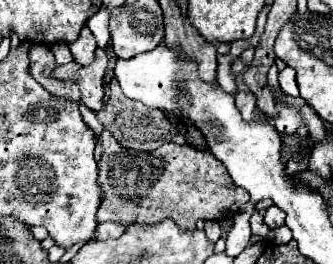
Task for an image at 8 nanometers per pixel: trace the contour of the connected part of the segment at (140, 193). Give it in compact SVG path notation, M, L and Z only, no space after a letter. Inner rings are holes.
M103 131L99 141L103 145L99 183L107 195L97 211L99 223L117 221L123 225L155 225L171 219L179 229L193 231L199 219L227 219L239 213L247 203L247 191L237 187L225 173L223 163L207 151L175 143L165 143L155 151L129 151L121 147L109 131Z

